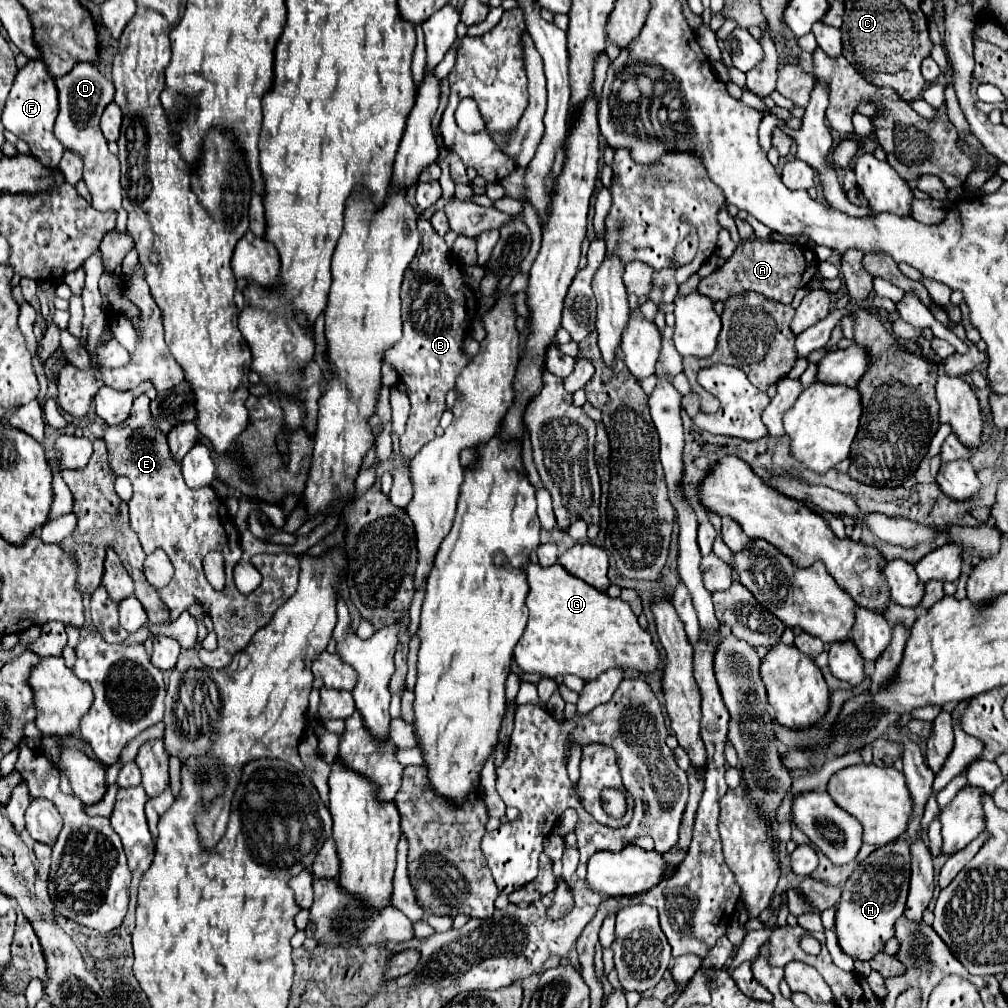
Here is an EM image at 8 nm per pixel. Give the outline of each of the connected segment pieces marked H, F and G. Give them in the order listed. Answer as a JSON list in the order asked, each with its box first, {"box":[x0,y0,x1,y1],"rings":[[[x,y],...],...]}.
[{"box":[836,839,910,961],"rings":[[[898,839],[886,847],[868,855],[852,871],[846,885],[842,887],[842,897],[836,905],[836,937],[840,949],[852,959],[870,961],[874,955],[884,951],[888,939],[894,937],[894,925],[902,917],[906,907],[910,883],[910,851],[908,845]]]},{"box":[2,61,64,169],"rings":[[[28,61],[28,65],[20,69],[14,79],[10,97],[4,107],[2,123],[18,139],[26,141],[30,147],[30,155],[42,161],[42,165],[48,169],[56,169],[64,153],[62,143],[54,137],[54,131],[52,131],[56,115],[58,115],[58,91],[56,91],[54,79],[50,77],[42,61]]]},{"box":[514,561,658,681],"rings":[[[528,561],[524,565],[528,581],[528,625],[520,637],[514,659],[526,673],[554,679],[556,675],[578,675],[590,681],[610,667],[624,667],[640,675],[658,667],[658,651],[646,629],[638,625],[626,601],[610,599],[606,593],[594,591],[578,577],[570,577],[564,567],[542,567]]]}]

